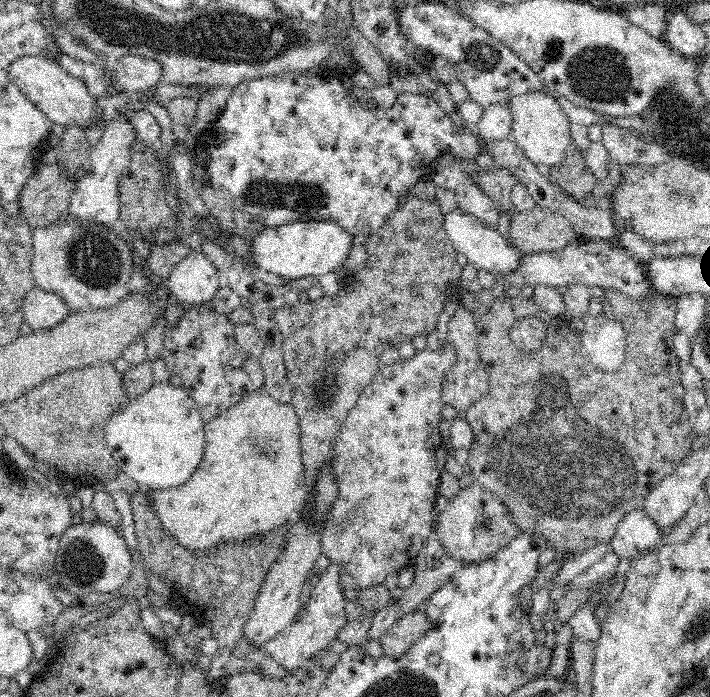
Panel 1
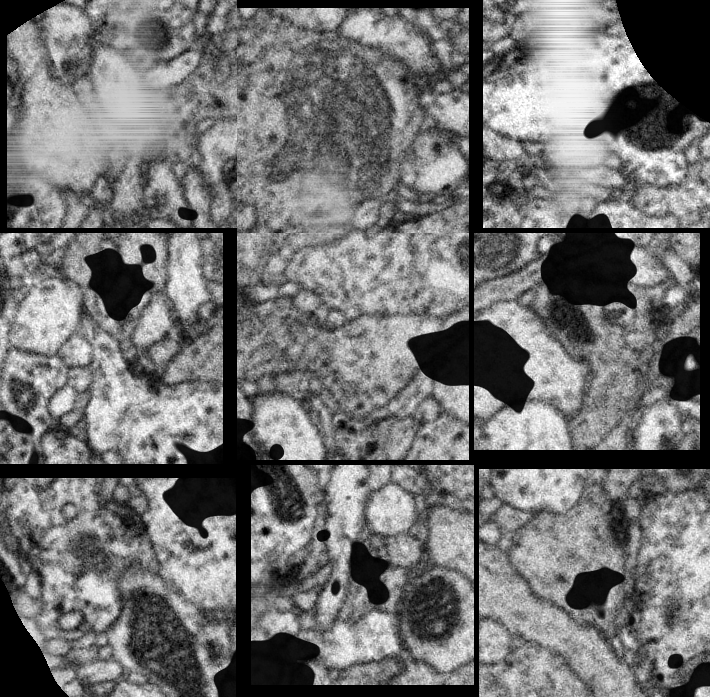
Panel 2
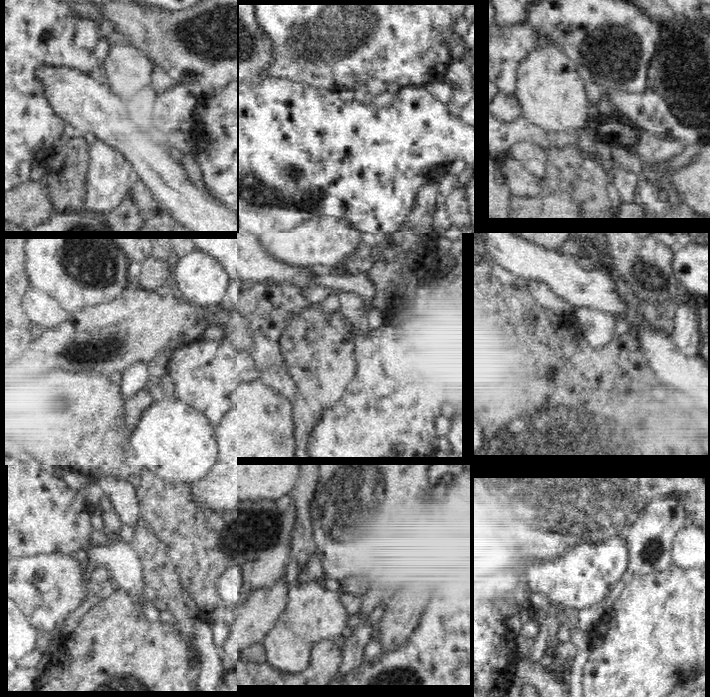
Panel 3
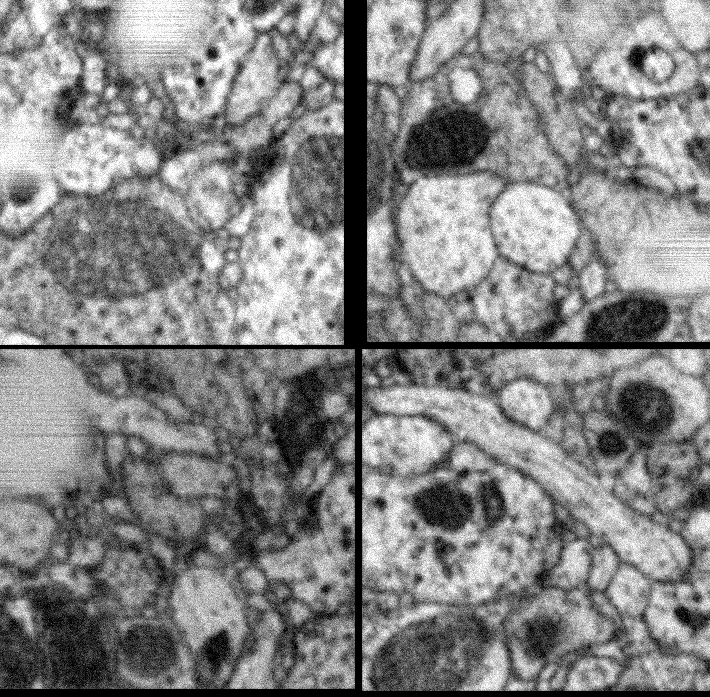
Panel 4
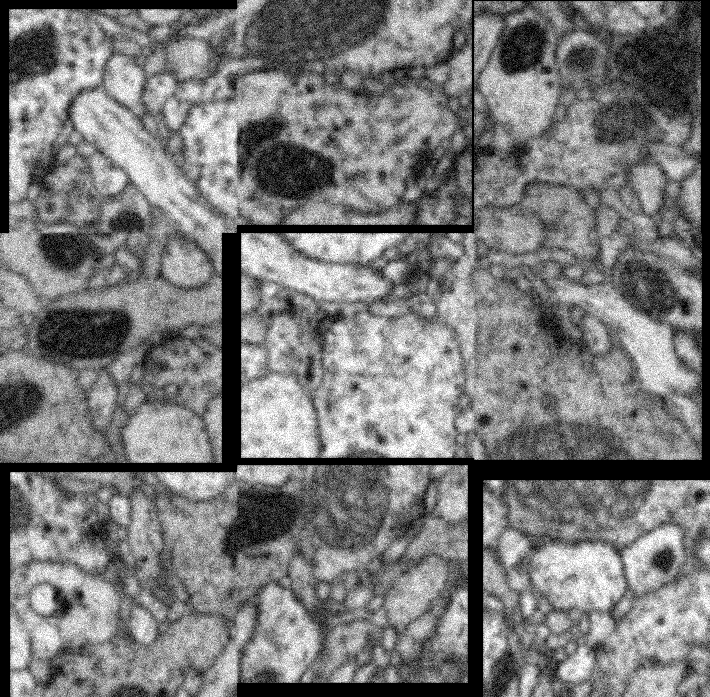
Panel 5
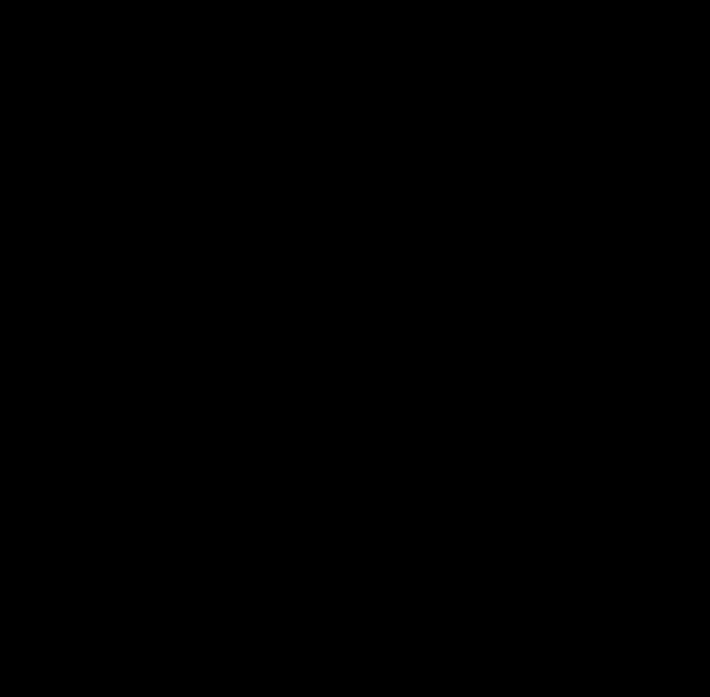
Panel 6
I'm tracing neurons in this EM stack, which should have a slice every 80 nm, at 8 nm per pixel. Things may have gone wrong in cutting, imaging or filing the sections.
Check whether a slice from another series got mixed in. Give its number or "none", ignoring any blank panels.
none

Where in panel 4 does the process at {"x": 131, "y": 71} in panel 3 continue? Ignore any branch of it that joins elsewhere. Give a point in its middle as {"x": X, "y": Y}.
{"x": 629, "y": 591}

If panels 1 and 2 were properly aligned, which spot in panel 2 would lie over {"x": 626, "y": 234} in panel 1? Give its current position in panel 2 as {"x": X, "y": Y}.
{"x": 120, "y": 176}

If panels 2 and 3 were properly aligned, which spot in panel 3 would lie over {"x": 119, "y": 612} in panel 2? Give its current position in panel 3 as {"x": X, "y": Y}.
{"x": 270, "y": 20}

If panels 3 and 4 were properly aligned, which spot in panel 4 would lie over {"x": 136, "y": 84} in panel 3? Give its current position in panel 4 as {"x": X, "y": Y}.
{"x": 614, "y": 578}

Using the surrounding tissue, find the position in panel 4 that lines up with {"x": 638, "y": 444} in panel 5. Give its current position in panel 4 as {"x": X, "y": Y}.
{"x": 42, "y": 279}

